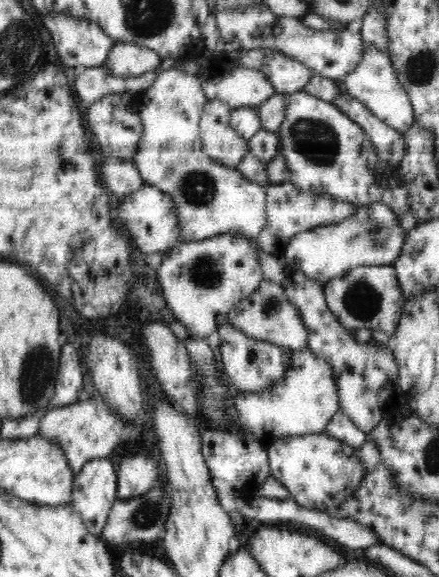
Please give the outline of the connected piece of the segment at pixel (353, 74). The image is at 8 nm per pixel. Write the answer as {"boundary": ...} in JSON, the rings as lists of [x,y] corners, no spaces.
{"boundary":[[[367,43],[361,62],[357,68],[344,76],[340,81],[344,92],[361,101],[380,120],[383,120],[394,130],[405,134],[414,122],[414,109],[410,104],[409,95],[405,94],[399,82],[397,73],[393,70],[393,63],[387,52],[381,52],[376,46]]]}

